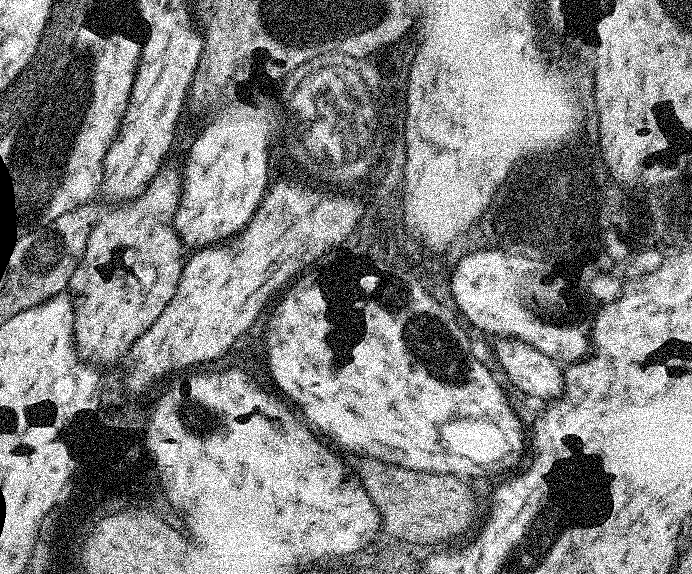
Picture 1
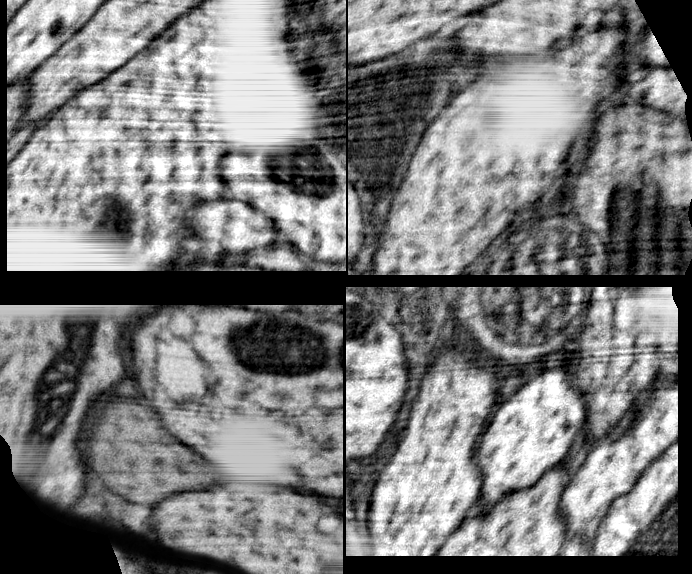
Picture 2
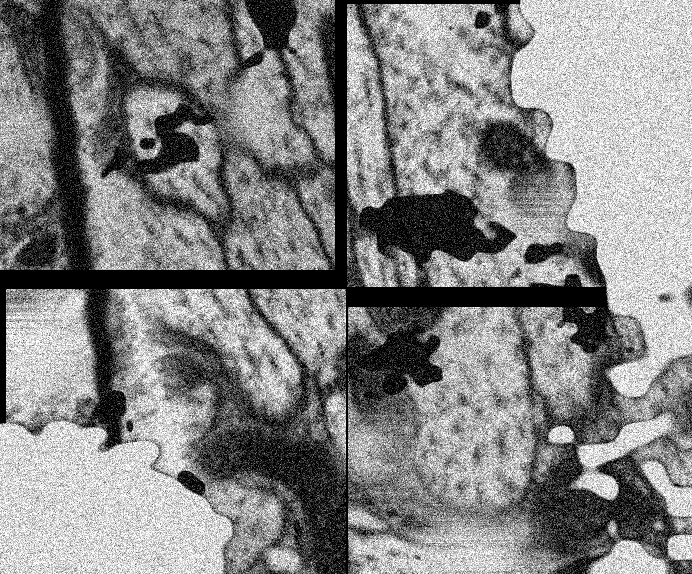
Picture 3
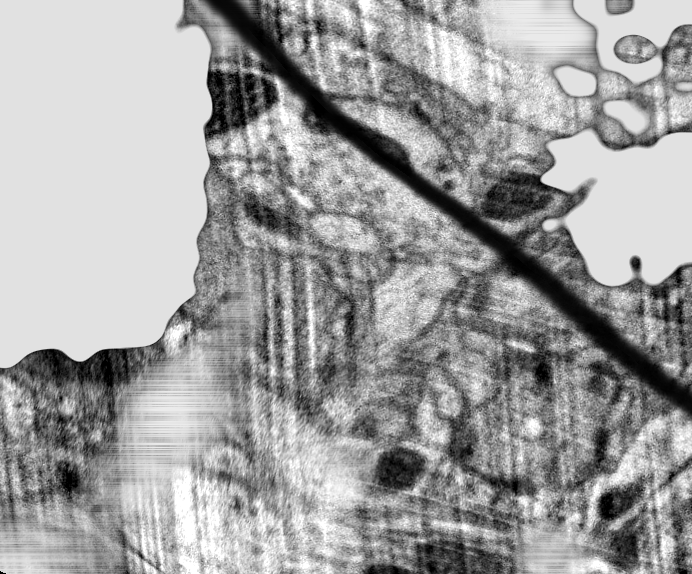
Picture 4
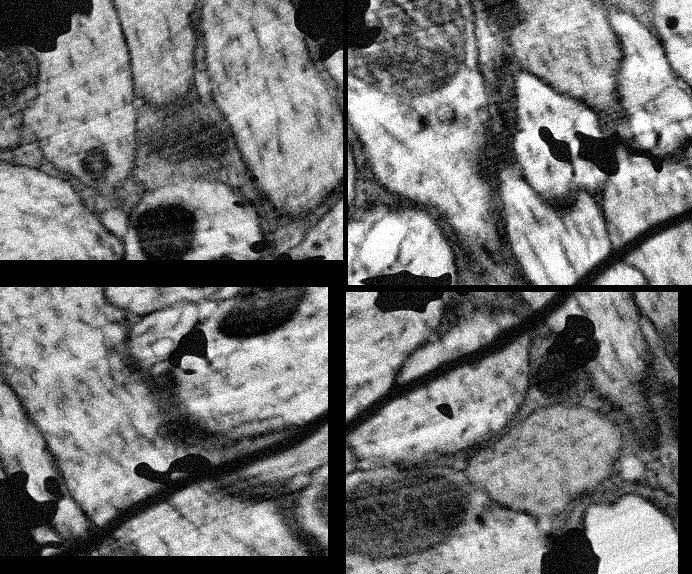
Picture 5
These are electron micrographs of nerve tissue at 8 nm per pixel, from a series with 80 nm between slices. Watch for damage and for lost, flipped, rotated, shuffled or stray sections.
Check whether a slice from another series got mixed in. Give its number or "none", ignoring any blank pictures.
4

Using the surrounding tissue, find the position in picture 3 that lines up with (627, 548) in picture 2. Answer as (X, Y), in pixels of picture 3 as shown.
(329, 112)

